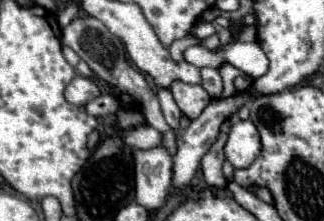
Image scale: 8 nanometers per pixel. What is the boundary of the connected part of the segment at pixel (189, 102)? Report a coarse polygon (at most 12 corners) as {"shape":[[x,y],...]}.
{"shape":[[171,84],[179,110],[195,120],[211,102],[203,86]]}

